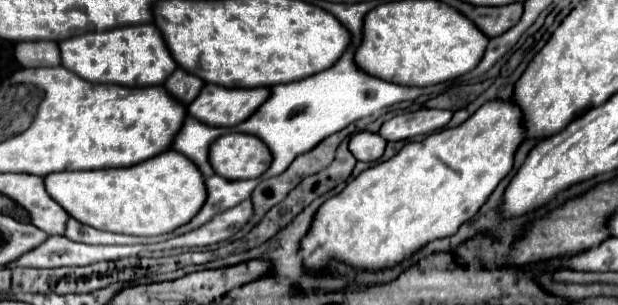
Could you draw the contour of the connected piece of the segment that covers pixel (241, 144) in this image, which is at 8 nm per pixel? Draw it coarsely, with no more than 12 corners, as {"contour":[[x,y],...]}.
{"contour":[[246,133],[212,141],[208,161],[230,181],[260,177],[268,147]]}

